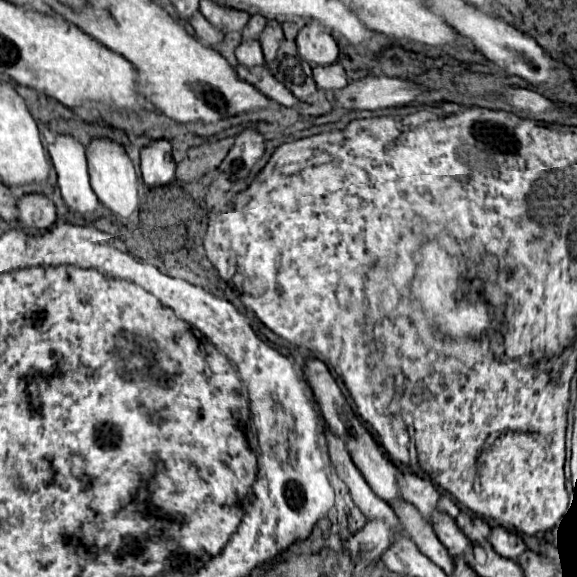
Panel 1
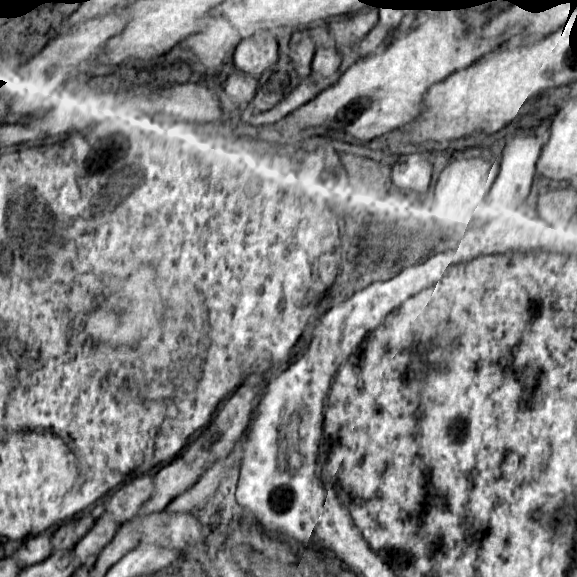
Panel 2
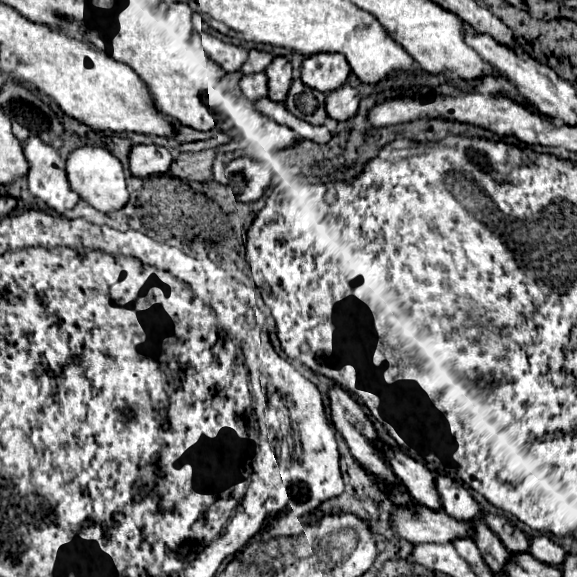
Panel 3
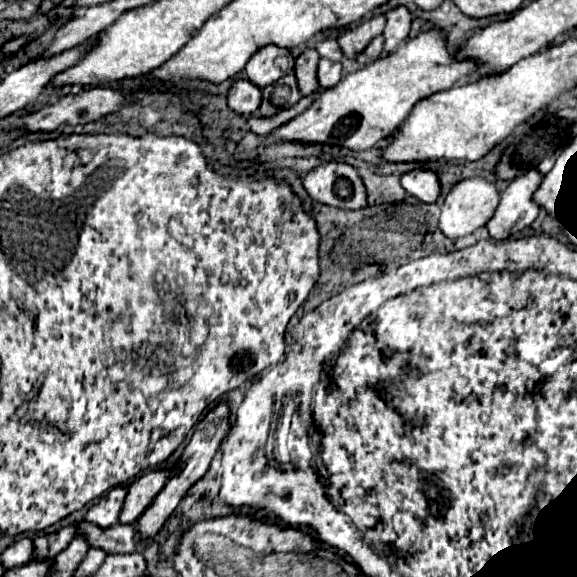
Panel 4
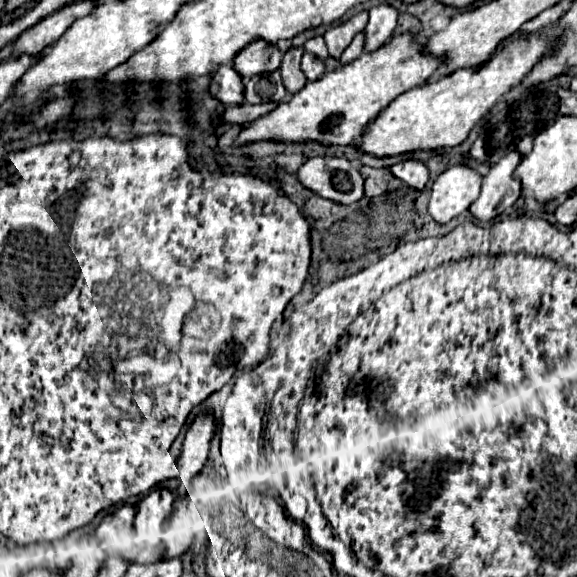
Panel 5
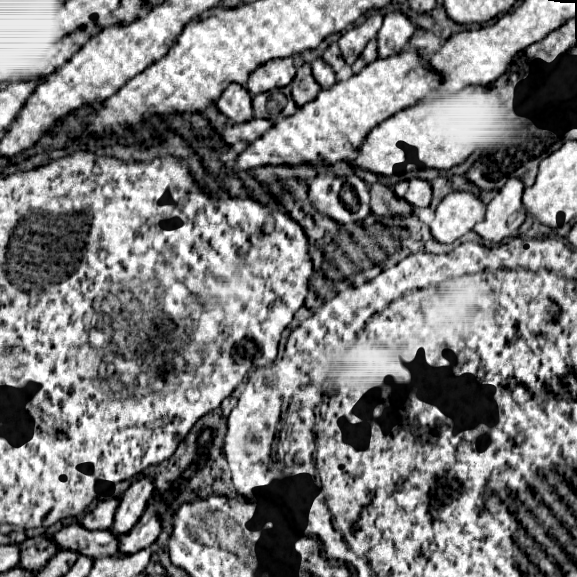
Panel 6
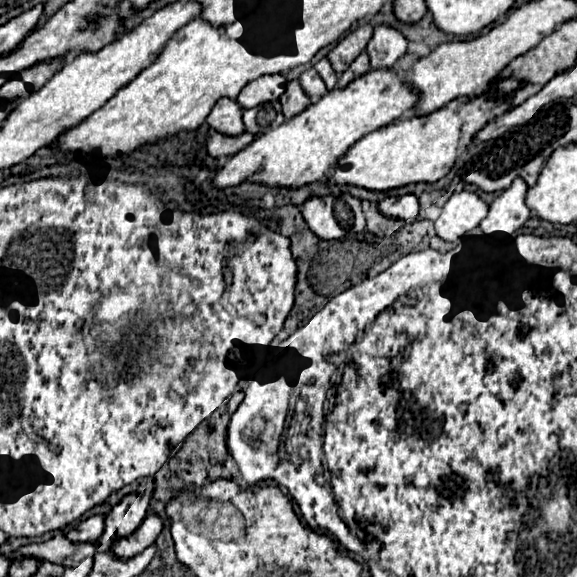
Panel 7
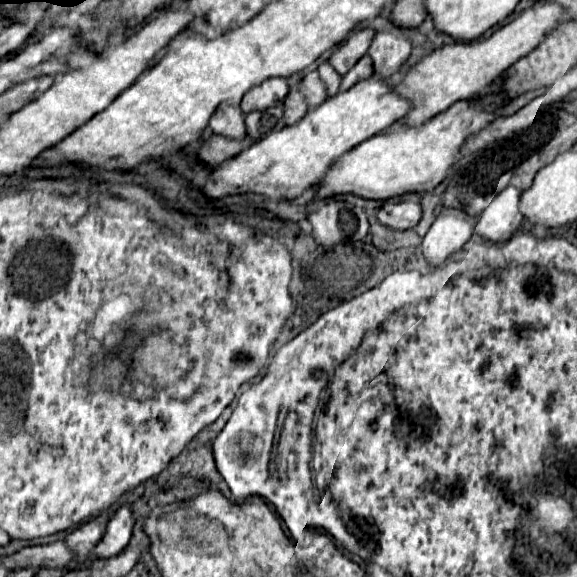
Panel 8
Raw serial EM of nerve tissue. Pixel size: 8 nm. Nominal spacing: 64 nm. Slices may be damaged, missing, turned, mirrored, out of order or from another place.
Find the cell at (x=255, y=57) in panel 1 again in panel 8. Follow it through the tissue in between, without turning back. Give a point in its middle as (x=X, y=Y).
(x=314, y=91)

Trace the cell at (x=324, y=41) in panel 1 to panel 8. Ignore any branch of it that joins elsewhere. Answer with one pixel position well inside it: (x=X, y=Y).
(x=272, y=93)

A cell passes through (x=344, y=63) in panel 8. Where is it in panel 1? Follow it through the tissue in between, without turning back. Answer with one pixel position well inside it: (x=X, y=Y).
(x=228, y=19)

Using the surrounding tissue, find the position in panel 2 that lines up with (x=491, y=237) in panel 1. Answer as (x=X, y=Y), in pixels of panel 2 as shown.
(x=88, y=258)

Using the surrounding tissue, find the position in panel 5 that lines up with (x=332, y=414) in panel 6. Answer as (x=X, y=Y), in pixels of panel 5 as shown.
(x=312, y=411)

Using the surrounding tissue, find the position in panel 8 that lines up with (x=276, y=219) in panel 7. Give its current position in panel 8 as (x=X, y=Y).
(x=280, y=220)

